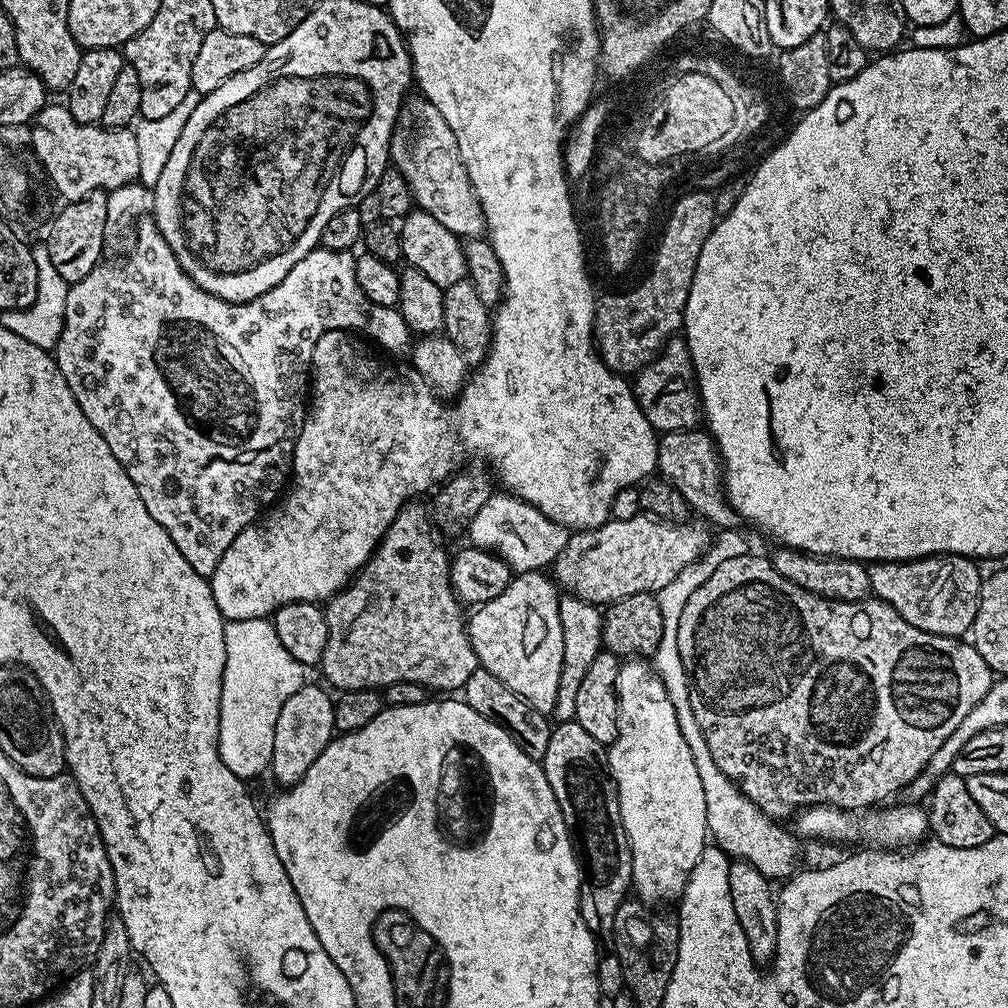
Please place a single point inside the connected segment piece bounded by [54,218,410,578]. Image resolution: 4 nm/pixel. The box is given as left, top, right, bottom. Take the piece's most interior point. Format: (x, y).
(202, 400)

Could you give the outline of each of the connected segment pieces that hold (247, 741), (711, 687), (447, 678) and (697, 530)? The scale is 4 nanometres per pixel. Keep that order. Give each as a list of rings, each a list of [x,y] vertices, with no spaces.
[[[246,618],[245,620],[229,620],[224,625],[226,638],[226,670],[222,674],[222,698],[220,699],[220,725],[218,726],[218,754],[222,762],[226,762],[230,774],[239,776],[245,782],[252,782],[255,776],[269,771],[274,754],[274,726],[278,726],[278,714],[282,714],[282,706],[286,698],[294,694],[306,683],[305,665],[299,664],[282,646],[278,638],[278,630],[274,630],[271,619]]]
[[[749,554],[730,558],[710,573],[706,582],[702,582],[702,586],[690,594],[682,610],[678,648],[682,650],[682,662],[686,662],[688,671],[690,706],[694,710],[694,718],[698,718],[706,746],[710,746],[710,758],[714,758],[718,770],[722,770],[722,774],[732,780],[742,794],[754,802],[754,806],[777,822],[783,821],[783,816],[795,817],[801,810],[815,808],[817,804],[845,810],[868,810],[878,805],[879,800],[894,795],[899,788],[900,791],[907,789],[912,780],[924,772],[942,742],[954,734],[958,722],[962,722],[962,718],[966,718],[966,714],[970,714],[970,710],[974,710],[974,706],[986,698],[986,690],[990,690],[994,679],[992,669],[971,643],[918,630],[918,626],[910,626],[910,622],[906,622],[898,610],[875,598],[838,602],[810,594],[810,590],[794,586],[790,578],[782,578],[767,555]]]
[[[420,502],[401,508],[371,560],[351,577],[347,588],[327,601],[324,617],[328,638],[318,668],[324,671],[333,689],[345,692],[363,688],[383,690],[394,682],[418,682],[433,693],[452,694],[455,688],[456,691],[463,689],[466,678],[474,674],[478,666],[476,655],[468,637],[465,613],[460,613],[462,605],[450,582],[450,556],[444,553],[436,537],[437,529],[429,509],[425,505],[424,508]]]
[[[637,514],[625,520],[609,519],[597,528],[573,531],[556,559],[554,579],[565,593],[597,606],[630,598],[630,594],[658,594],[669,582],[674,582],[679,572],[701,559],[710,547],[709,529],[703,523],[692,523]]]

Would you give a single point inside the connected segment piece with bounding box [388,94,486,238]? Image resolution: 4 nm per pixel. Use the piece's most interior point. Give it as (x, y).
(422, 147)

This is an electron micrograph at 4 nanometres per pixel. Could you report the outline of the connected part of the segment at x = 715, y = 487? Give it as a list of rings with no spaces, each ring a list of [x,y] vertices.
[[[685,430],[682,432],[666,432],[659,437],[658,462],[659,475],[686,498],[689,509],[696,512],[709,525],[717,524],[717,529],[732,530],[737,527],[738,513],[728,505],[724,495],[722,479],[722,461],[716,441],[704,430]]]

